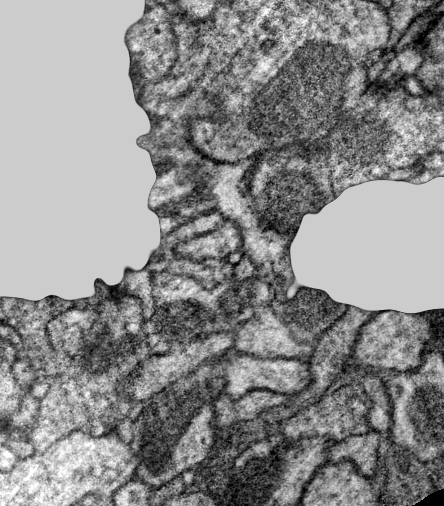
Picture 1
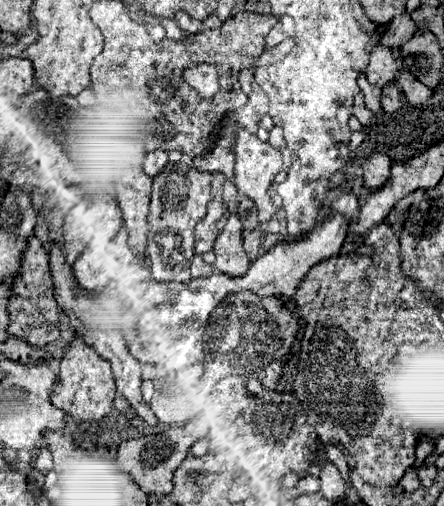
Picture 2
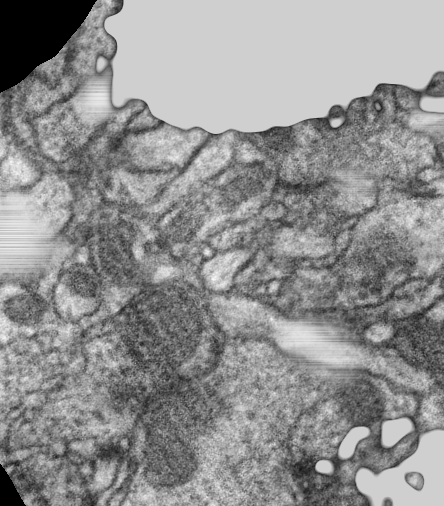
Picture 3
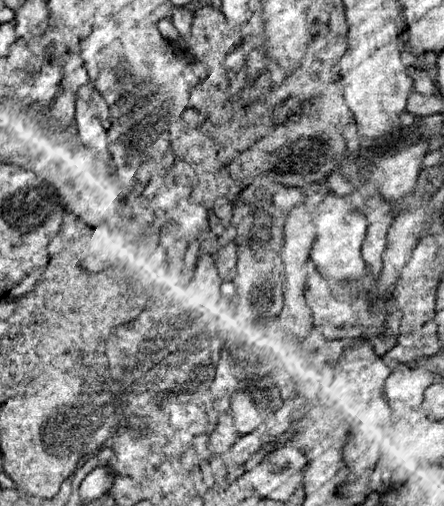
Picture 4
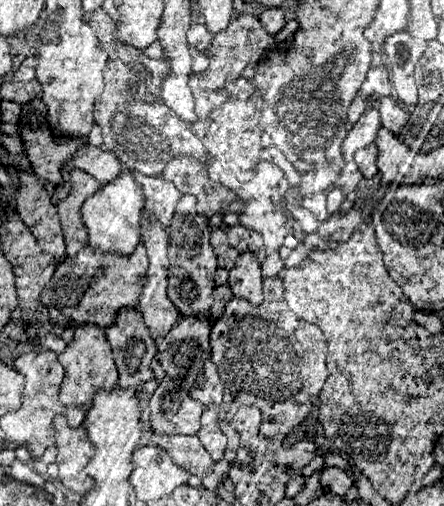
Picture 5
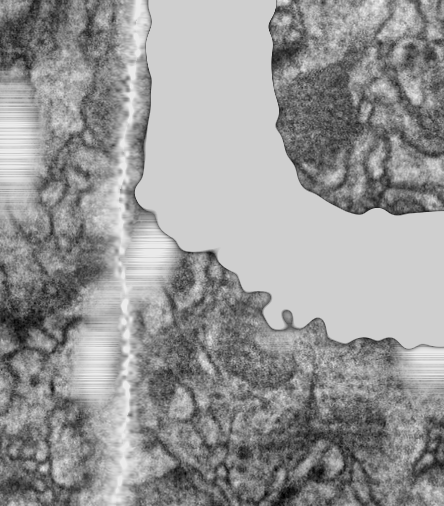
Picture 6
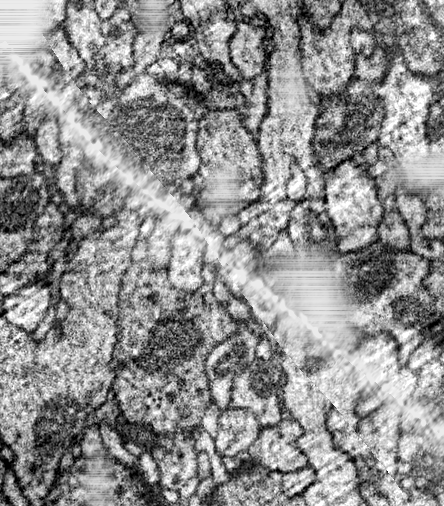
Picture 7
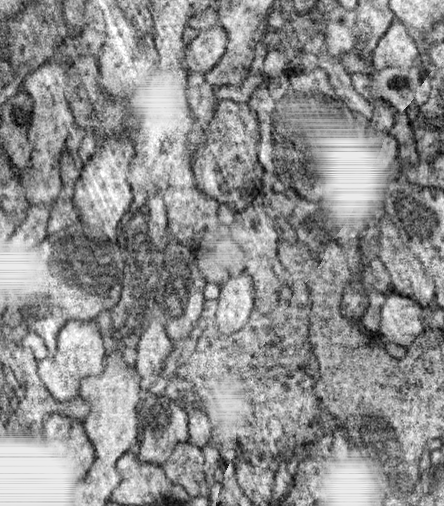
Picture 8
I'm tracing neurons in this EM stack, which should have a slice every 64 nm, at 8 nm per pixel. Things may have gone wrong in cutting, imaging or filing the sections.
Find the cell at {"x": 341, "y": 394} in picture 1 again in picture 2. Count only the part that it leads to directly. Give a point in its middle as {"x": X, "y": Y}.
{"x": 35, "y": 317}

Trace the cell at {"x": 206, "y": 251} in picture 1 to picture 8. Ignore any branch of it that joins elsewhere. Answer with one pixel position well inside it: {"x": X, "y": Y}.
{"x": 237, "y": 299}

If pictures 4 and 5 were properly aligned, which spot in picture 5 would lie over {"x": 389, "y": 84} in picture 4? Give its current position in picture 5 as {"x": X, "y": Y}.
{"x": 59, "y": 71}

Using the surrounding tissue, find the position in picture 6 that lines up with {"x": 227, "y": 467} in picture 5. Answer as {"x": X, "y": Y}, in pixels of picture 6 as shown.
{"x": 219, "y": 452}

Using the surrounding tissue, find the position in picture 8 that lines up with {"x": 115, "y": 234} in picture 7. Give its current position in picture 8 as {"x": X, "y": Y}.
{"x": 304, "y": 267}

